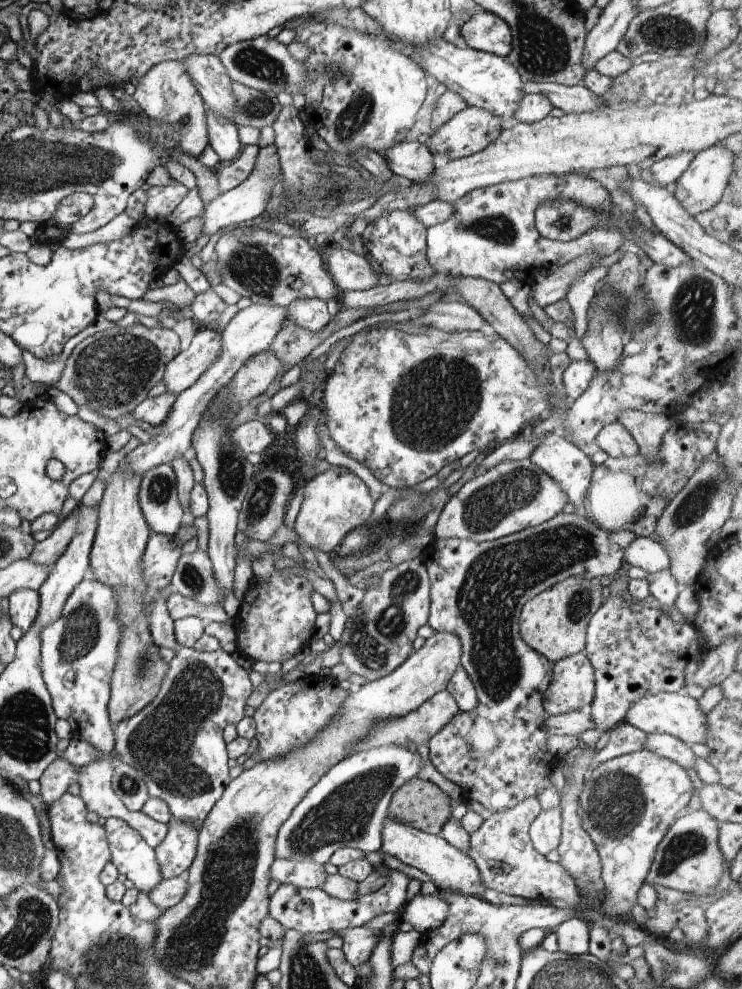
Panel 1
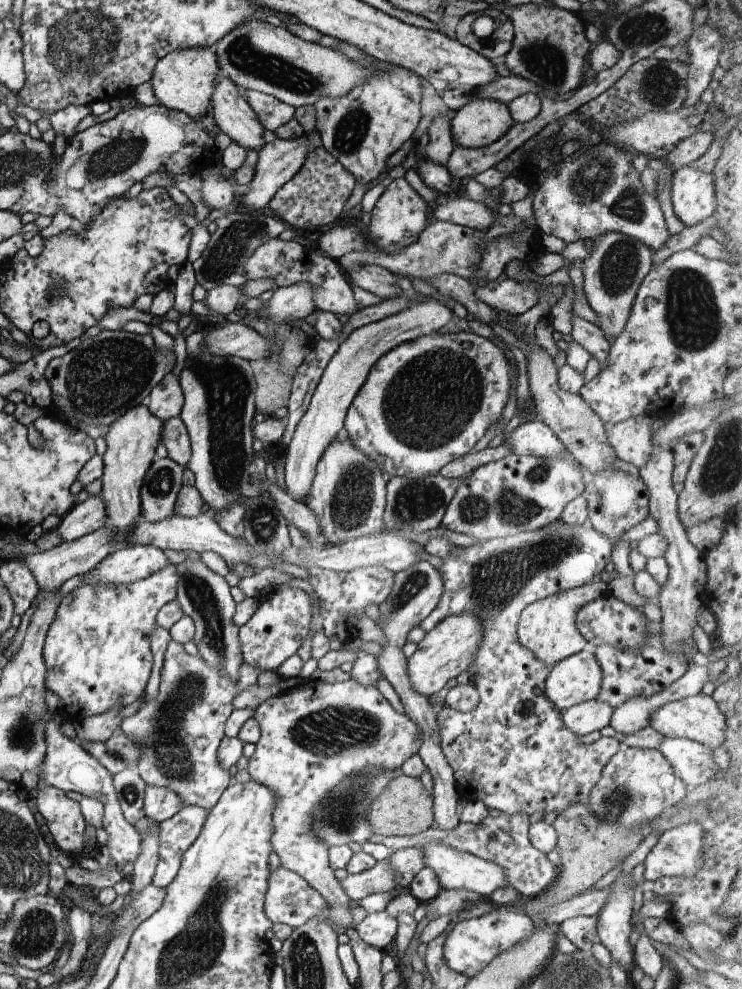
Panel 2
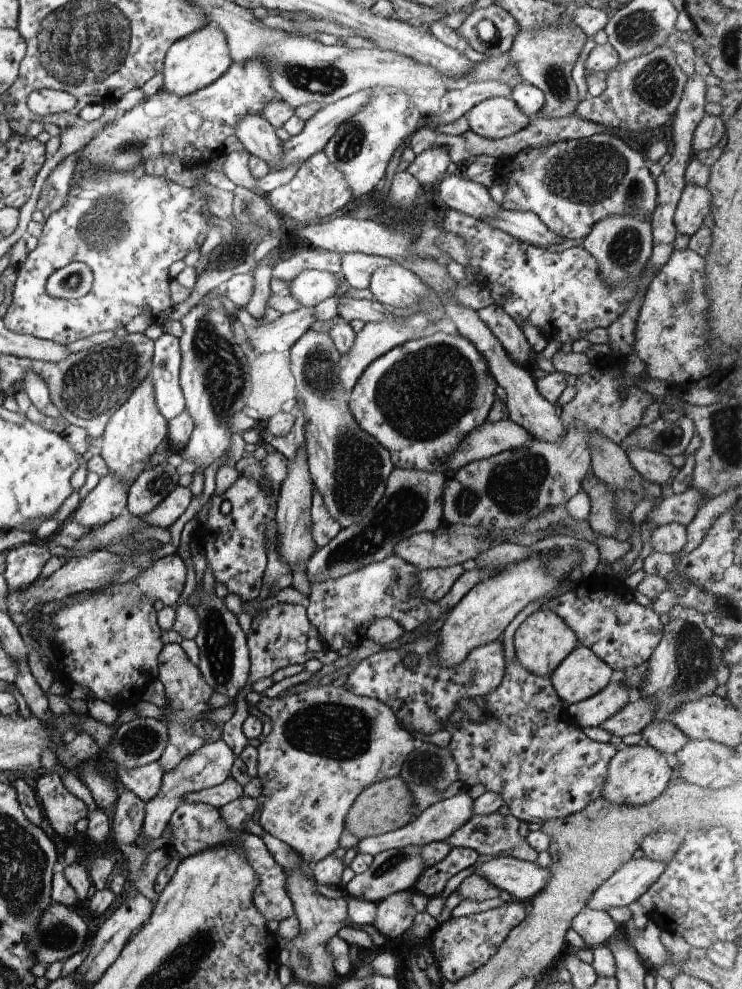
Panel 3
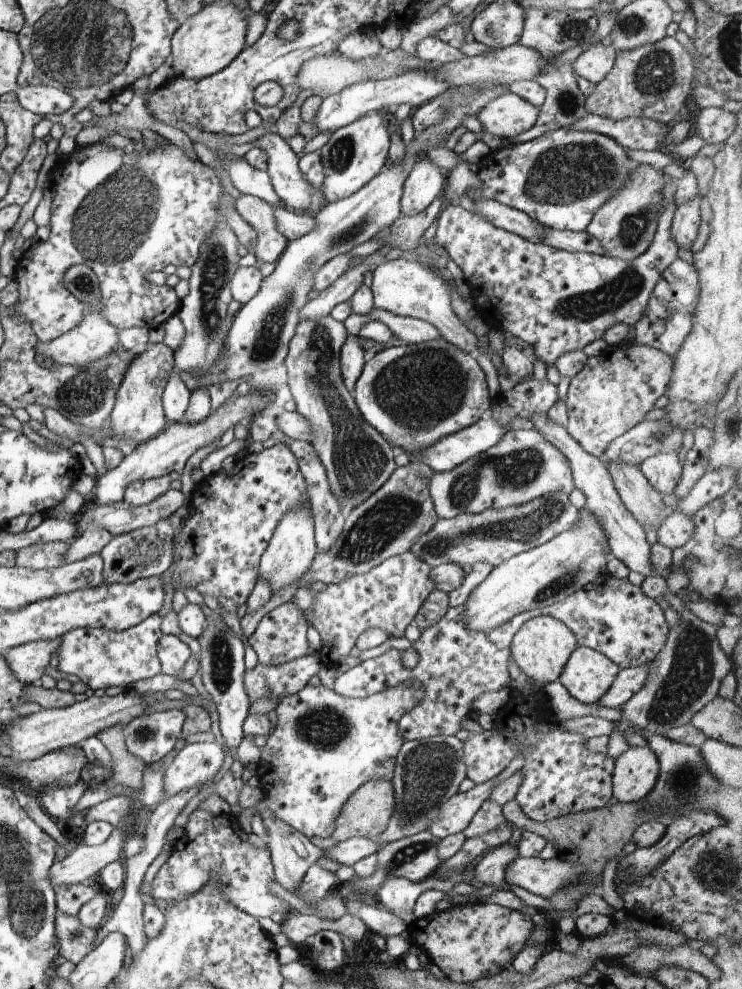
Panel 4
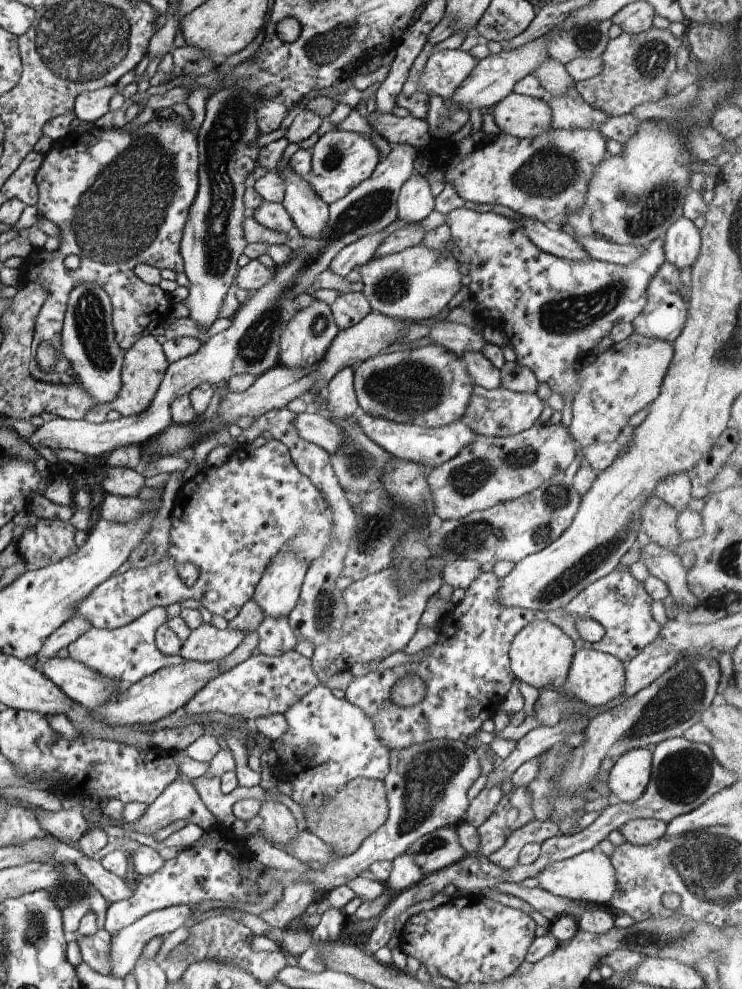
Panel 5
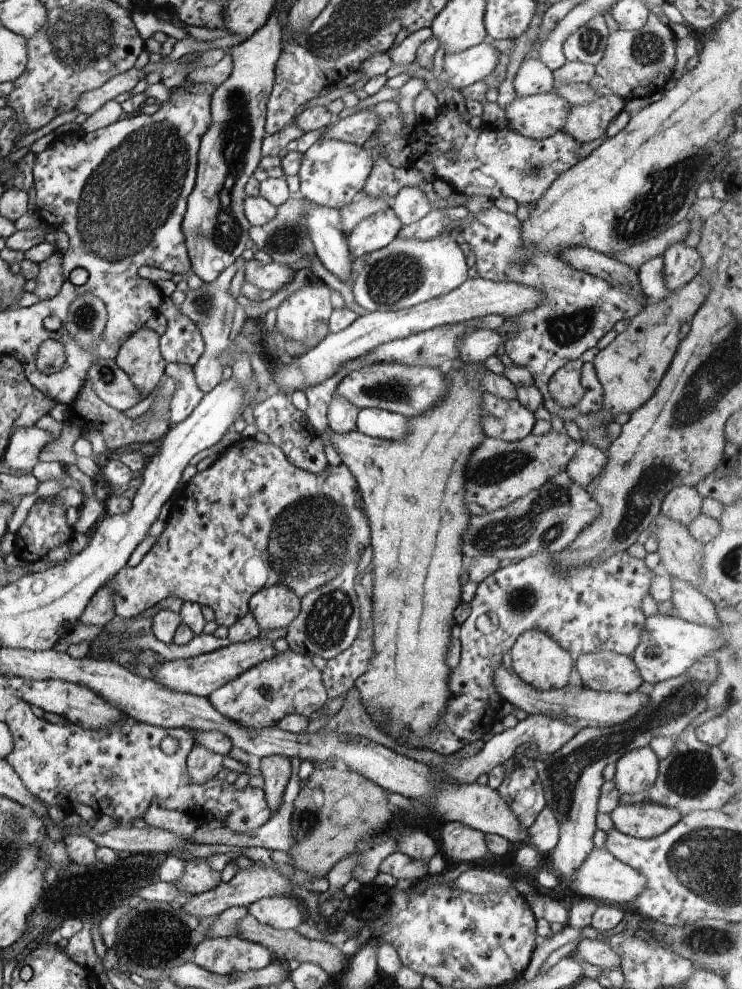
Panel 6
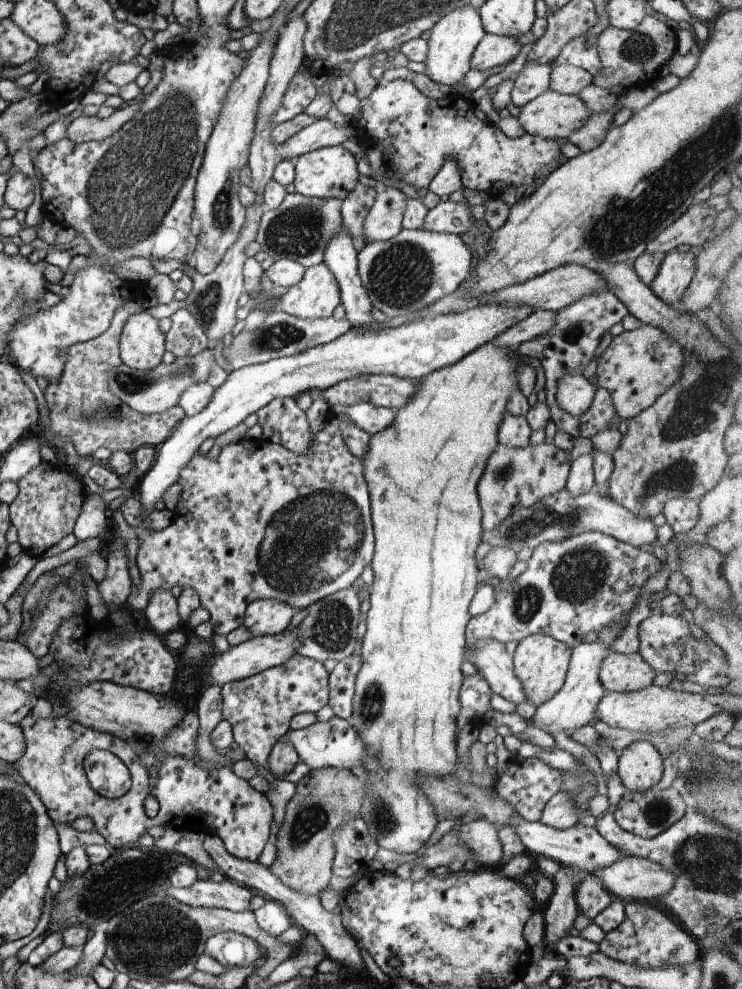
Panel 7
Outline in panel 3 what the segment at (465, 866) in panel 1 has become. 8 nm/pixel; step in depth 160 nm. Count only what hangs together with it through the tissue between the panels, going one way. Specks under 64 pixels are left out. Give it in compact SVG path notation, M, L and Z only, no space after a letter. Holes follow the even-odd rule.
M512 856L494 858L479 865L473 873L482 875L501 891L509 892L516 902L525 903L542 892L551 879L549 868Z

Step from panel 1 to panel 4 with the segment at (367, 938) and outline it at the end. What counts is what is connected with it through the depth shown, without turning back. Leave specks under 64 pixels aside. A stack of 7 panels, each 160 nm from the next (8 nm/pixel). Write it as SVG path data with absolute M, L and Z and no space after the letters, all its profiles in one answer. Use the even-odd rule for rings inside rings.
M432 875L420 882L412 882L404 877L391 876L388 877L377 890L377 900L381 902L390 913L398 915L404 923L410 924L415 920L413 916L413 908L417 898L428 889L439 889L446 895L451 891L452 880L440 882L440 879Z

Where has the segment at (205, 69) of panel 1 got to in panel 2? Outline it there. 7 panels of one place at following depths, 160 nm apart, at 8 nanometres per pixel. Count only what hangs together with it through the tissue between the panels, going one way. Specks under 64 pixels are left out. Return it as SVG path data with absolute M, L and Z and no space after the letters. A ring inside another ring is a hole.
M222 71L211 96L210 110L221 132L226 133L232 141L248 151L260 152L264 148L265 128L239 92L238 86Z

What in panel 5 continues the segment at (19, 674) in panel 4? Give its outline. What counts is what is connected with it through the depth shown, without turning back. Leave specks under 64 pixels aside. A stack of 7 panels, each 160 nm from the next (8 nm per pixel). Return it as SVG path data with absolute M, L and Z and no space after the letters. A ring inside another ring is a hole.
M78 614L78 616L71 617L44 640L44 644L42 644L42 648L40 648L38 654L28 656L24 662L26 662L30 668L36 669L36 666L40 666L40 664L48 662L50 658L57 656L60 650L67 648L76 638L82 636L88 628L93 628L93 626L84 616Z

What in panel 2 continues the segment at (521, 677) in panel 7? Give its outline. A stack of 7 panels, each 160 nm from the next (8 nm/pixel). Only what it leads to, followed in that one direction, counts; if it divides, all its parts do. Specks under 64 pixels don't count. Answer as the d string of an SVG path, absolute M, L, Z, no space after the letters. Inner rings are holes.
M603 581L588 582L581 587L569 589L558 596L550 595L537 599L529 604L522 612L517 624L517 637L519 643L526 647L532 654L548 667L558 664L561 660L589 648L587 640L576 628L575 618L580 607L588 601L604 595L607 584Z

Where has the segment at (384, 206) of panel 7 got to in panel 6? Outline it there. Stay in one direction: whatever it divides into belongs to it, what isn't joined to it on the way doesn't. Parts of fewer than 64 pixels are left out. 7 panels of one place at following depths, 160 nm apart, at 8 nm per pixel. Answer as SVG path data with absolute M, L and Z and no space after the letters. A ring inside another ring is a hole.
M391 206L384 212L361 220L347 236L353 260L359 264L362 256L384 248L398 236L402 225Z

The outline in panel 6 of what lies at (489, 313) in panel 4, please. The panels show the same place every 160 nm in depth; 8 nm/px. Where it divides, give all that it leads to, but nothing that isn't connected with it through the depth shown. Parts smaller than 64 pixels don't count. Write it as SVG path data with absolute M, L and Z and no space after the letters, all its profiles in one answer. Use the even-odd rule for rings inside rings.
M495 206L486 211L477 214L470 214L465 220L465 224L460 226L456 231L459 240L464 244L466 249L471 249L476 256L477 274L485 279L494 281L502 281L506 279L510 282L517 282L523 285L532 285L543 290L545 294L545 302L540 303L538 308L530 312L525 312L517 317L508 317L517 322L517 332L508 337L505 342L506 354L513 360L516 366L528 368L533 375L533 382L538 387L538 390L543 396L543 406L553 416L559 416L564 422L575 421L582 414L592 414L600 411L602 406L602 398L589 394L589 399L580 402L580 406L586 405L586 408L563 409L559 407L549 393L549 380L551 376L562 368L567 362L574 359L580 359L580 356L589 348L594 348L598 344L598 340L602 338L612 328L618 320L623 318L632 318L636 316L648 303L644 300L644 294L640 290L631 290L631 287L618 287L611 285L604 279L599 279L597 276L589 275L587 272L579 271L570 264L564 262L561 258L556 258L552 255L544 253L533 255L532 257L524 257L521 254L521 222L516 215L508 214L498 210Z

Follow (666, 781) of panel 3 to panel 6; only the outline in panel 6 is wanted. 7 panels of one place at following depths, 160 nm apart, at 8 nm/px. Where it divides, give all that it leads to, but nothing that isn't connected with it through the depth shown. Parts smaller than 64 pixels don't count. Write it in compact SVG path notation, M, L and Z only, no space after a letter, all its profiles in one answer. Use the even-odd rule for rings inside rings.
M650 745L624 753L616 763L614 784L621 794L649 790L659 775L659 762Z

